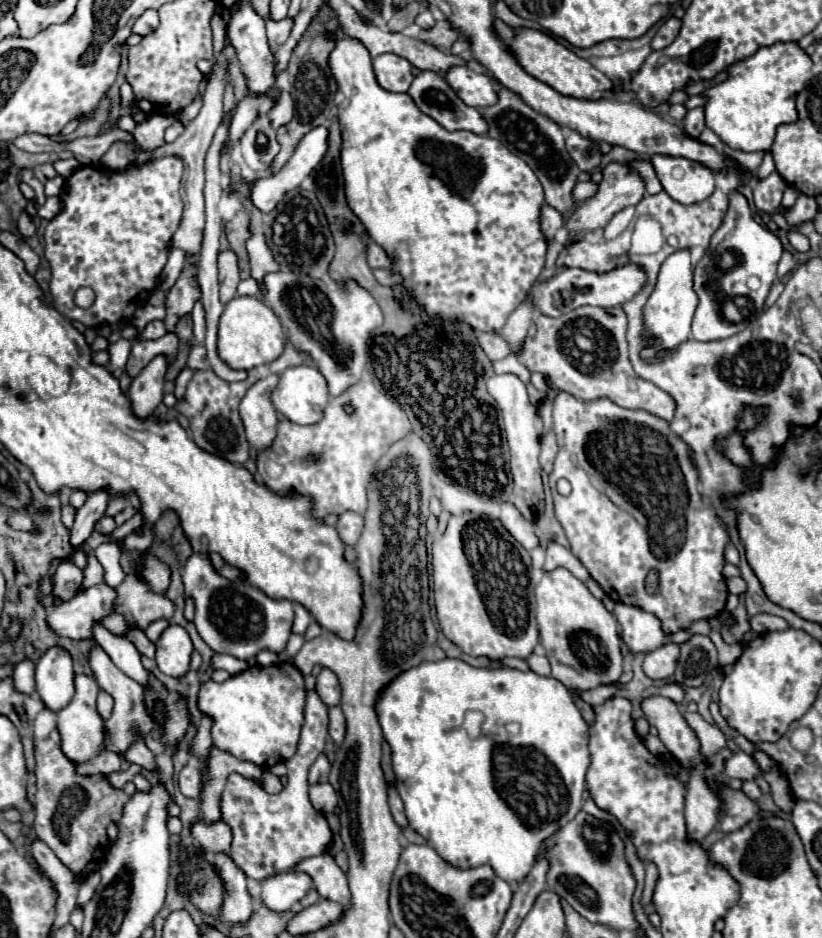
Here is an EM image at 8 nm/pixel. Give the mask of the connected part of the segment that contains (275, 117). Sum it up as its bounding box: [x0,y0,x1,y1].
[268,89,294,129]

